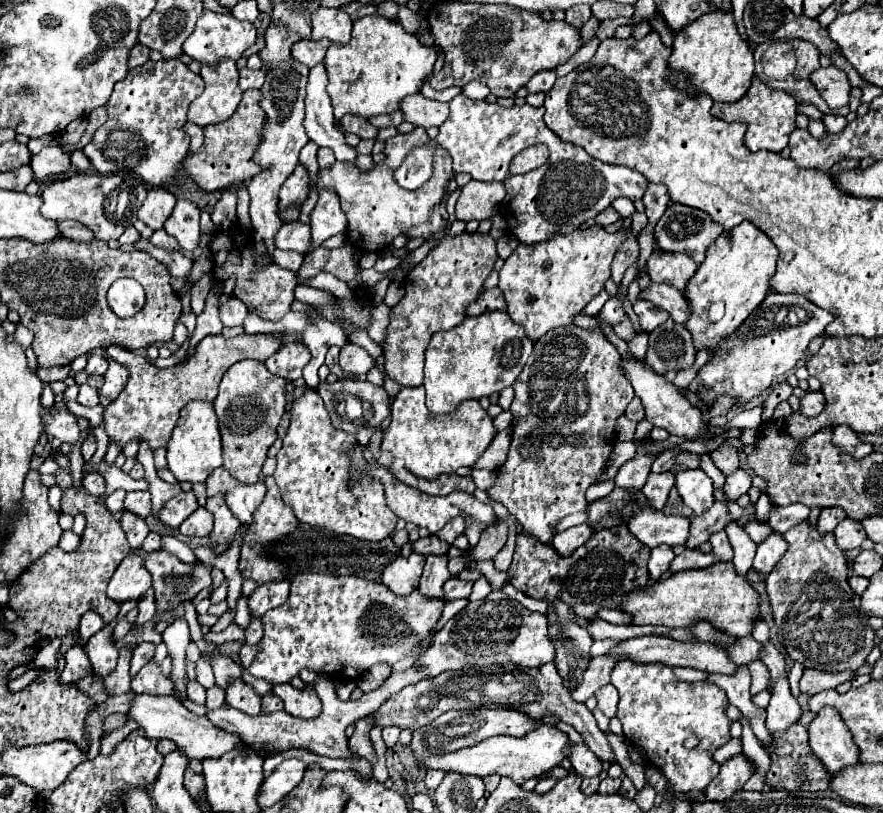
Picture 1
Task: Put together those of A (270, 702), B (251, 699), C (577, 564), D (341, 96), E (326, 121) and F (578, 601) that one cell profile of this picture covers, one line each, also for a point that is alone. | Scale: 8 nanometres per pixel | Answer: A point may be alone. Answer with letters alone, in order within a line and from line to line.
A
B
C F
D
E

